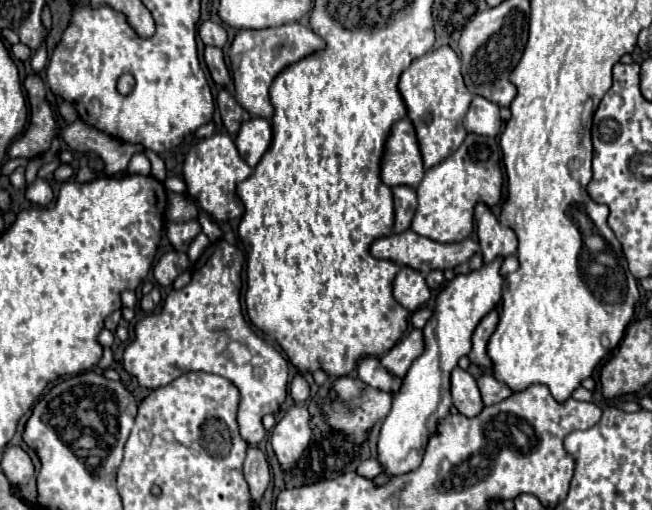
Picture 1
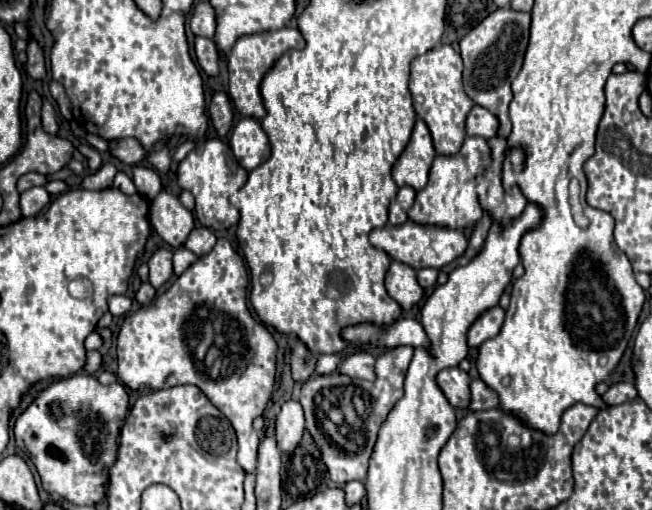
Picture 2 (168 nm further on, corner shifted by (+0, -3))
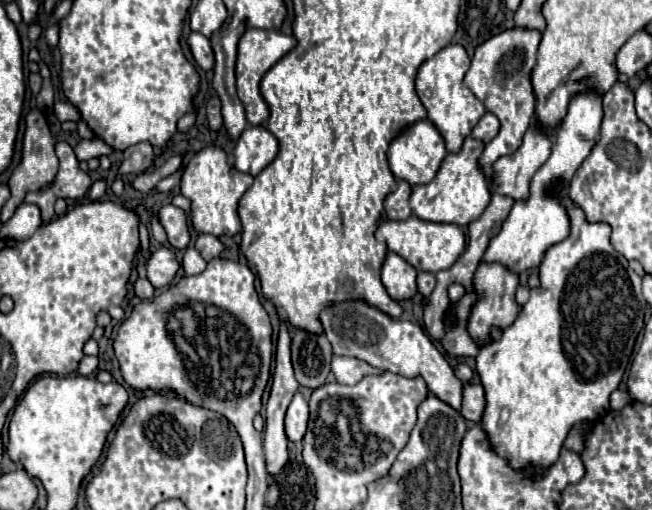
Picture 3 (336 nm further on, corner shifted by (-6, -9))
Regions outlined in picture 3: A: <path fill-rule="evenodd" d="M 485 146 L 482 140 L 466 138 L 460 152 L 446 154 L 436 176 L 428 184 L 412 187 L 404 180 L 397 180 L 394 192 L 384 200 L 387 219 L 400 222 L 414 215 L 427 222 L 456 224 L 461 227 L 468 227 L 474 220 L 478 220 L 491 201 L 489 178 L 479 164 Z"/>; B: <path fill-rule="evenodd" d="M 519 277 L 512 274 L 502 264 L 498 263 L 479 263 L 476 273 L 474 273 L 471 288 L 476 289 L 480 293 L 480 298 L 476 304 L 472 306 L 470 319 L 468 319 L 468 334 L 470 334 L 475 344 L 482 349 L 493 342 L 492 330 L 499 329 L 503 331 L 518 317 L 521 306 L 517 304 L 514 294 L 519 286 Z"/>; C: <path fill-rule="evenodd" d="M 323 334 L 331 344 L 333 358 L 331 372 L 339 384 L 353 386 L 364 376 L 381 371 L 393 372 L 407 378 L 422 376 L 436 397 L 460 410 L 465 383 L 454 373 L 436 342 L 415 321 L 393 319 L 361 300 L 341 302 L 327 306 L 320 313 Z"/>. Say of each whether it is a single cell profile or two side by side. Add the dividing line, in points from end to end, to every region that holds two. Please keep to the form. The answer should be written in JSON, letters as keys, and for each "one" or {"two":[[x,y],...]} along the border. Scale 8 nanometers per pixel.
{"A":{"two":[[412,187],[409,195],[409,206],[413,214]]},"B":"one","C":{"two":[[333,355],[357,357],[381,370]]}}

